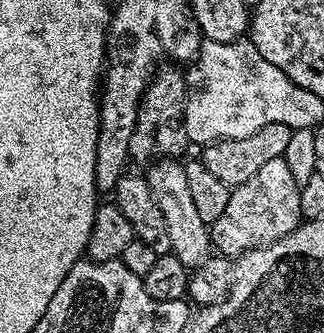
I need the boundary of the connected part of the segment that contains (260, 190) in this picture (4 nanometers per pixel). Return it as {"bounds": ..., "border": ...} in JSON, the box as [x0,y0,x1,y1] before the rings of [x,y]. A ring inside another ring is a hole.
{"bounds":[210,157,302,259],"border":[[[283,157],[270,159],[256,174],[250,175],[246,183],[235,186],[230,195],[230,203],[226,203],[226,211],[218,215],[218,219],[210,226],[212,244],[219,256],[235,259],[251,249],[261,249],[264,245],[273,245],[278,239],[290,235],[302,224],[300,215],[300,186],[297,185],[293,172],[287,167]]]}

